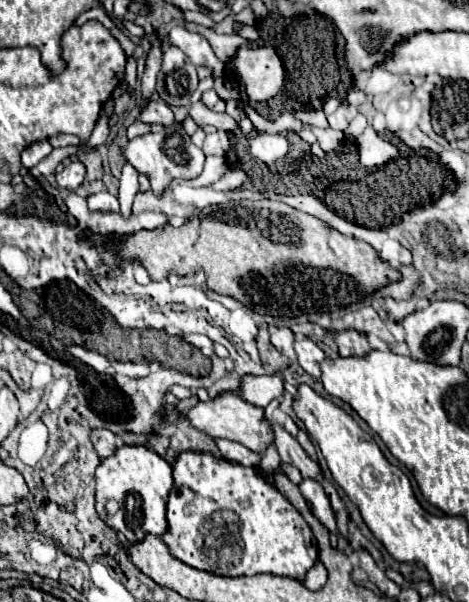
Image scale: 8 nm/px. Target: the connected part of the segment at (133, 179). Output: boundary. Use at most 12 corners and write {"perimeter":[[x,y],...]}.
{"perimeter":[[125,163],[119,177],[121,215],[131,217],[139,193],[139,173]]}

